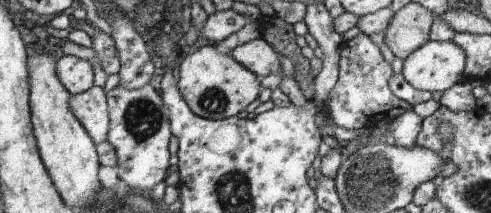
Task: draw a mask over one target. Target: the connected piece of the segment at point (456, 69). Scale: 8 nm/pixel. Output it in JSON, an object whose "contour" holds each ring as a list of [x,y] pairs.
{"contour":[[[429,39],[422,47],[419,47],[406,57],[403,61],[401,73],[404,79],[417,90],[424,90],[430,93],[446,91],[458,84],[458,81],[462,81],[462,73],[465,73],[464,61],[467,61],[467,56],[463,47],[455,44],[452,40],[439,42]]]}

